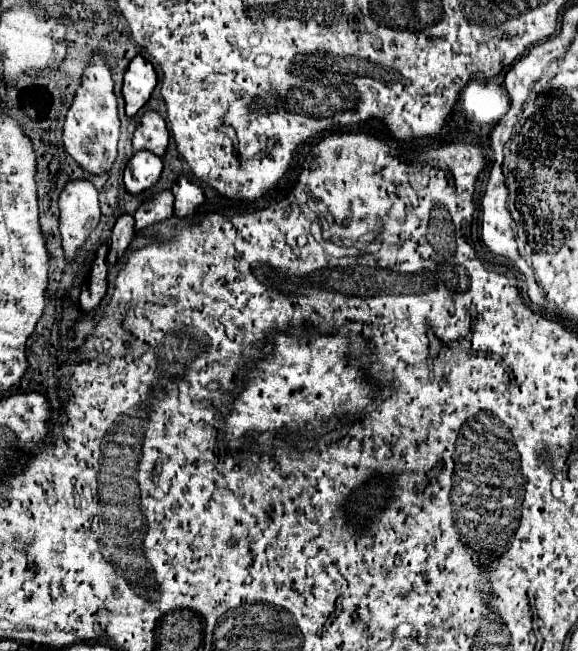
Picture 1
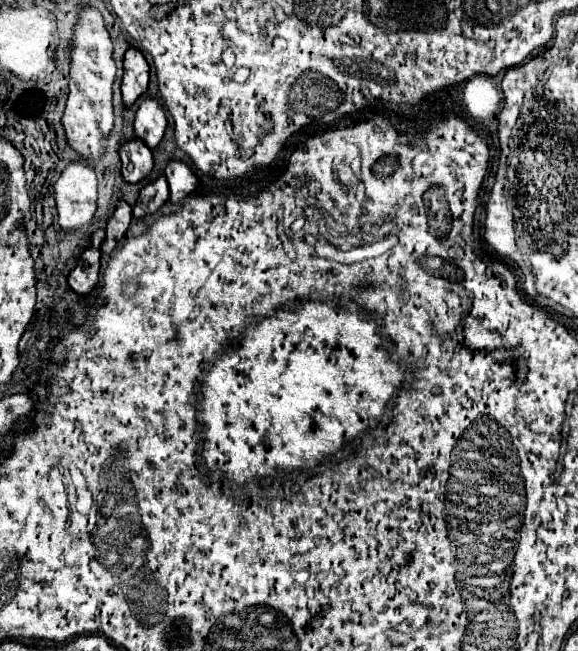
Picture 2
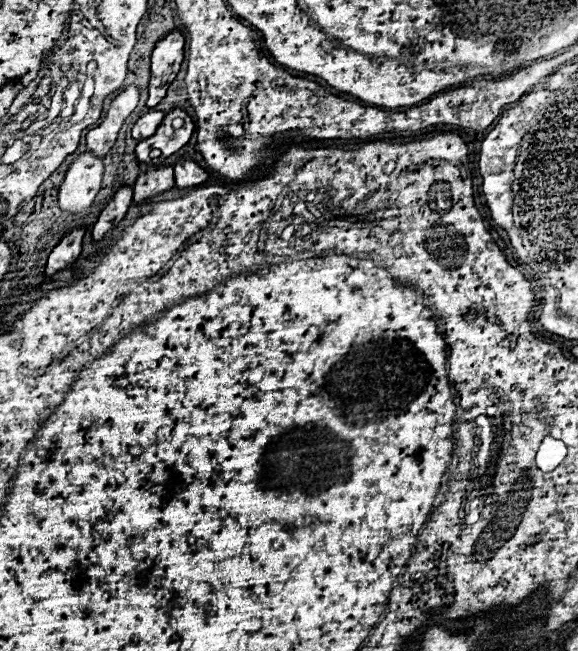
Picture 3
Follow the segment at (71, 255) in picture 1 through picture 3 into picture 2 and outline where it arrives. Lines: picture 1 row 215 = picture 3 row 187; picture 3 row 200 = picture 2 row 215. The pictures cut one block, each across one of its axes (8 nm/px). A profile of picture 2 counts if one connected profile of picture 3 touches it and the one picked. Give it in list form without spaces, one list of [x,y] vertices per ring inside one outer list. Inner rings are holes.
[[[74,160],[62,170],[54,184],[54,196],[64,230],[74,230],[92,222],[96,212],[96,186],[98,178],[86,160]]]

